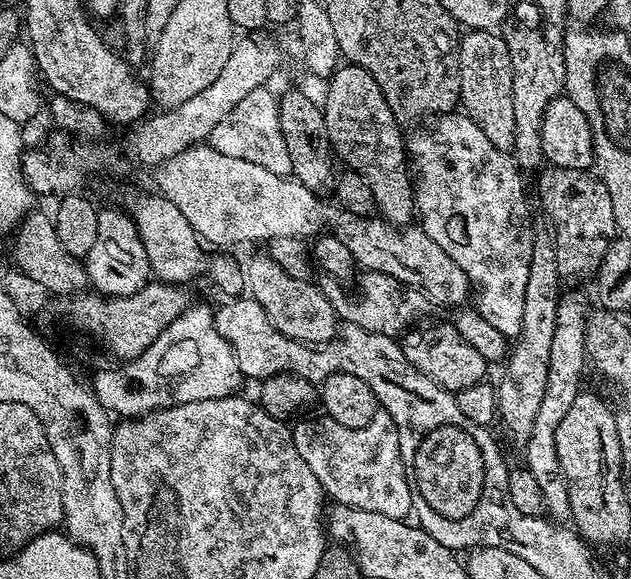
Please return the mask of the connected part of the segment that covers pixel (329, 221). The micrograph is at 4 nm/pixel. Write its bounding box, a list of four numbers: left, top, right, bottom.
[155,142,471,308]

